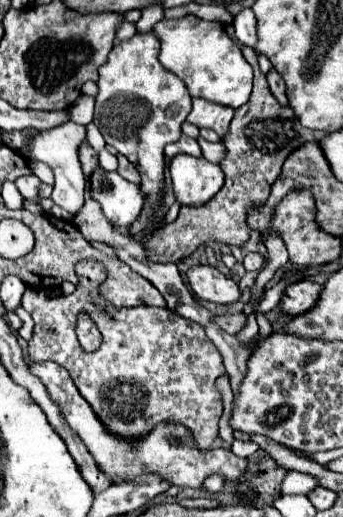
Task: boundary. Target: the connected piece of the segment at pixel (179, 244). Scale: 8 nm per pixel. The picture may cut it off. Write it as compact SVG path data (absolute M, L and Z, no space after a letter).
M243 47L241 51L245 59L253 67L253 93L249 101L235 111L235 117L231 121L231 131L223 139L227 147L227 157L221 161L223 173L225 173L225 185L215 195L215 199L207 201L201 207L189 207L181 205L179 217L153 231L145 237L143 249L147 251L147 259L155 263L175 263L183 257L189 257L197 247L211 243L225 243L225 245L245 245L245 241L251 237L251 227L247 227L247 215L253 209L261 209L263 203L269 199L271 185L279 177L281 165L287 159L291 151L301 147L309 141L319 141L327 137L325 131L311 131L295 119L295 111L291 107L283 107L275 95L269 89L267 77L259 69L257 53L251 47Z

